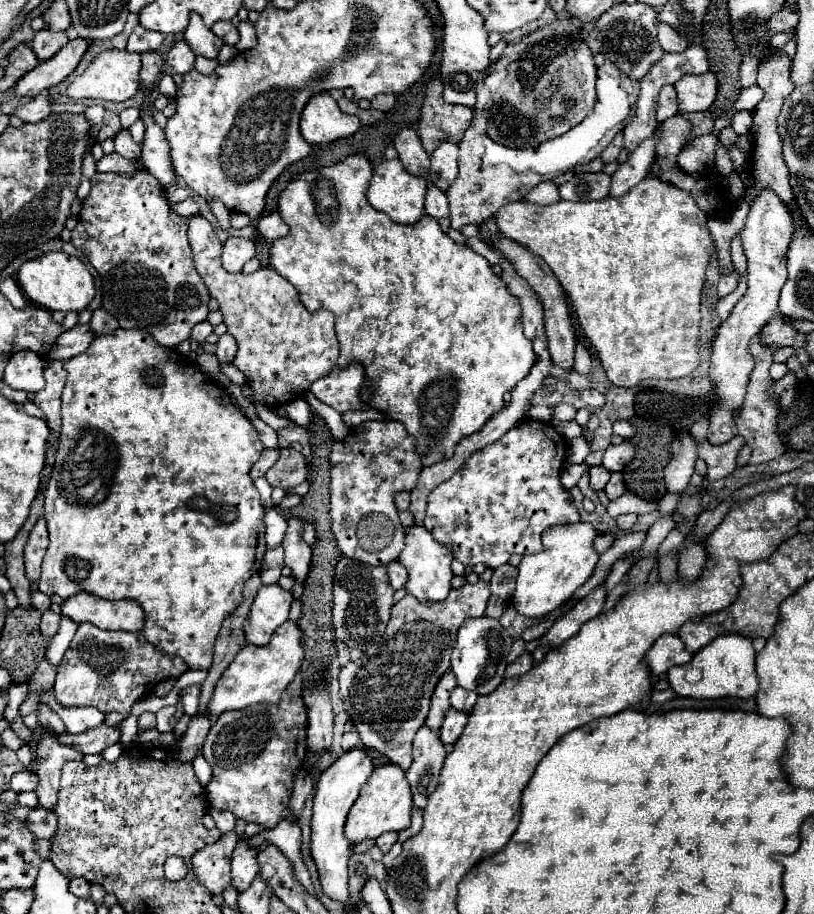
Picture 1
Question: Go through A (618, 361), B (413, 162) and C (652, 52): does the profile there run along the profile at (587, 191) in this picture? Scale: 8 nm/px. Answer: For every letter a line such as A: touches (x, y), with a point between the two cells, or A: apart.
A: touches (583, 200)
B: apart
C: apart

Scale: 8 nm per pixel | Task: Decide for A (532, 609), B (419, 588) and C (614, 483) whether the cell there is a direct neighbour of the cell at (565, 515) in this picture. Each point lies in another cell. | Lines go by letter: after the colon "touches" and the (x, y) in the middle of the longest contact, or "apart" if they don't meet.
A: touches (544, 531)
B: touches (438, 541)
C: apart

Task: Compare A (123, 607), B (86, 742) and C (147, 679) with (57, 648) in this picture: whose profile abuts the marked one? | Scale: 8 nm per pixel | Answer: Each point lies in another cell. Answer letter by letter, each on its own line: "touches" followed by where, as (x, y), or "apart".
A: touches (70, 619)
B: apart
C: touches (68, 645)

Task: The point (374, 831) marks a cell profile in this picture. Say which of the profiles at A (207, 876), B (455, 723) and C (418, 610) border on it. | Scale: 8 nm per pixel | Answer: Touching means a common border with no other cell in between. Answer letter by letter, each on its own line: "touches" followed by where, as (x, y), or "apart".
A: apart
B: apart
C: touches (397, 766)

